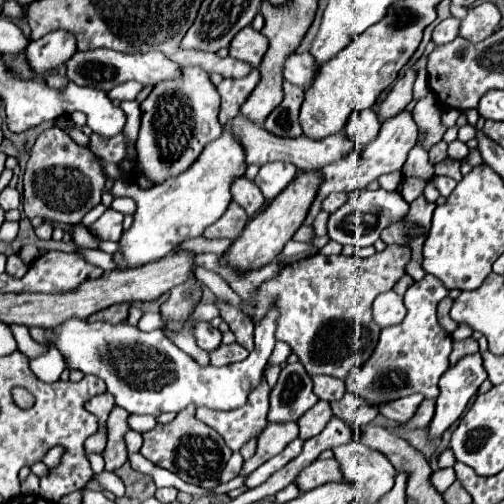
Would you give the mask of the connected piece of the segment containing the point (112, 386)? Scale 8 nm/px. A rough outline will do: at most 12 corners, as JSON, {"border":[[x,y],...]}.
{"border":[[66,319],[30,327],[68,369],[100,377],[128,413],[246,403],[276,343],[200,367],[162,331]]}

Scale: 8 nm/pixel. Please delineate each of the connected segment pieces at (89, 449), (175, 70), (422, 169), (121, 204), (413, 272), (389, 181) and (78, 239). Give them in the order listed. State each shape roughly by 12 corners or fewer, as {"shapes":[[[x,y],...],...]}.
{"shapes":[[[100,431],[84,441],[86,453],[102,453],[106,447],[106,433]],[[76,51],[68,81],[110,91],[124,81],[154,85],[180,77],[158,51]],[[420,145],[410,151],[402,167],[406,177],[420,177],[424,181],[434,175]],[[129,199],[113,200],[111,207],[124,215],[133,215],[136,204]],[[422,195],[412,201],[402,221],[386,227],[386,245],[412,251],[406,273],[420,281],[422,245],[430,231],[436,203]],[[401,172],[384,174],[378,178],[380,187],[397,190]],[[81,223],[73,226],[72,238],[76,245],[98,249],[97,240]]]}

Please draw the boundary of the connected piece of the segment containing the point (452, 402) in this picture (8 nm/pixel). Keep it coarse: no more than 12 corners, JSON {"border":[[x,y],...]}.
{"border":[[480,353],[464,355],[440,379],[440,437],[486,379]]}

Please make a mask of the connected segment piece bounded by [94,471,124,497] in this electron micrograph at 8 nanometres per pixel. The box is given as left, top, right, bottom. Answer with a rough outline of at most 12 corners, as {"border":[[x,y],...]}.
{"border":[[102,471],[94,479],[116,497],[124,495],[124,483],[116,473]]}

